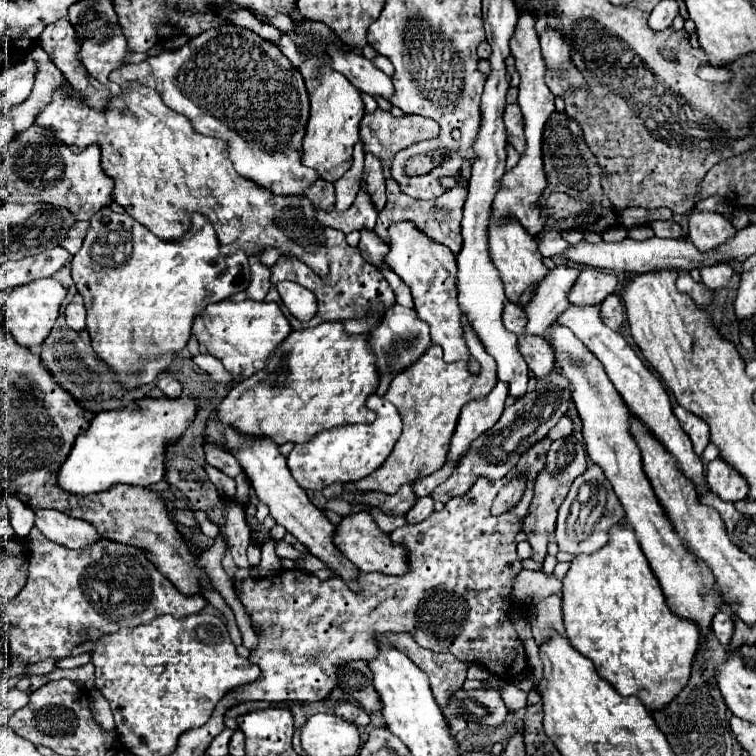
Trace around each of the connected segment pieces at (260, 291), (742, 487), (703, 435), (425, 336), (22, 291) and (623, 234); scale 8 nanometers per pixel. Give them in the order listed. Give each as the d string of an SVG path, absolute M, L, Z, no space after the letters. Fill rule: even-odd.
M252 271L252 283L250 283L250 287L246 289L246 295L248 295L248 299L256 299L256 301L260 301L260 299L264 299L264 295L266 295L266 291L268 291L268 273L258 273L258 271Z
M720 457L708 463L706 481L710 485L710 491L716 493L722 501L736 503L748 495L746 481Z
M677 406L674 409L674 415L676 419L680 421L680 427L686 431L686 435L690 437L692 445L694 445L694 453L696 455L702 455L704 447L710 443L710 437L708 437L708 425L696 417L693 413L686 411L683 407Z
M402 305L390 307L384 313L380 325L370 335L370 345L372 345L372 351L378 357L378 367L380 367L382 373L386 373L386 371L398 373L398 371L406 369L428 349L430 343L432 341L430 341L430 333L428 333L428 325L418 319L414 309L408 309L408 307L402 307Z
M54 277L36 279L36 281L30 281L26 285L12 289L10 295L8 295L8 301L2 309L4 325L8 329L10 339L14 339L22 347L40 345L48 337L50 329L54 327L54 321L58 317L58 311L60 311L64 297L66 297L66 289Z
M622 226L609 229L602 233L602 239L606 242L619 242L627 237L627 229Z

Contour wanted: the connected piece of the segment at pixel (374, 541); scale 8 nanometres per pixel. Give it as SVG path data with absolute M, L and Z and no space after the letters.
M358 511L358 513L350 513L350 515L342 517L342 521L336 525L334 543L364 573L380 571L386 575L402 575L408 569L406 551L398 545L392 545L390 535L380 531L378 525L374 523L374 519L370 517L370 513L366 513L366 511Z

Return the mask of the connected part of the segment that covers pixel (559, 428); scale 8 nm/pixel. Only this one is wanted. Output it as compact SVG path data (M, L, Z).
M563 416L559 422L549 431L547 437L555 441L562 437L567 437L573 431L572 421L567 416Z

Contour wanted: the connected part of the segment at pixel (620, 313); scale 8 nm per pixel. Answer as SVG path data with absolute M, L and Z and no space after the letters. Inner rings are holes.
M612 293L610 297L606 297L606 301L602 301L600 305L602 309L602 319L604 323L614 329L614 331L620 331L622 325L624 325L624 305L620 301L620 297L616 293Z

